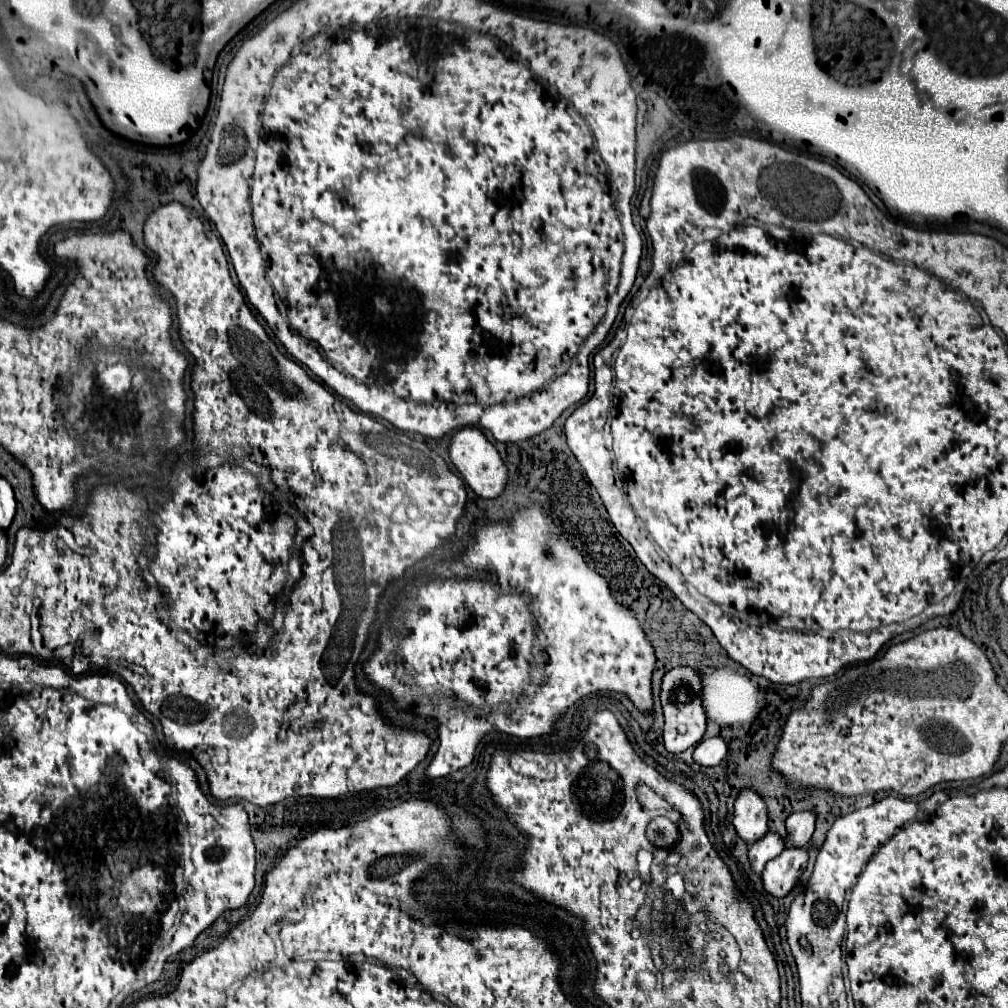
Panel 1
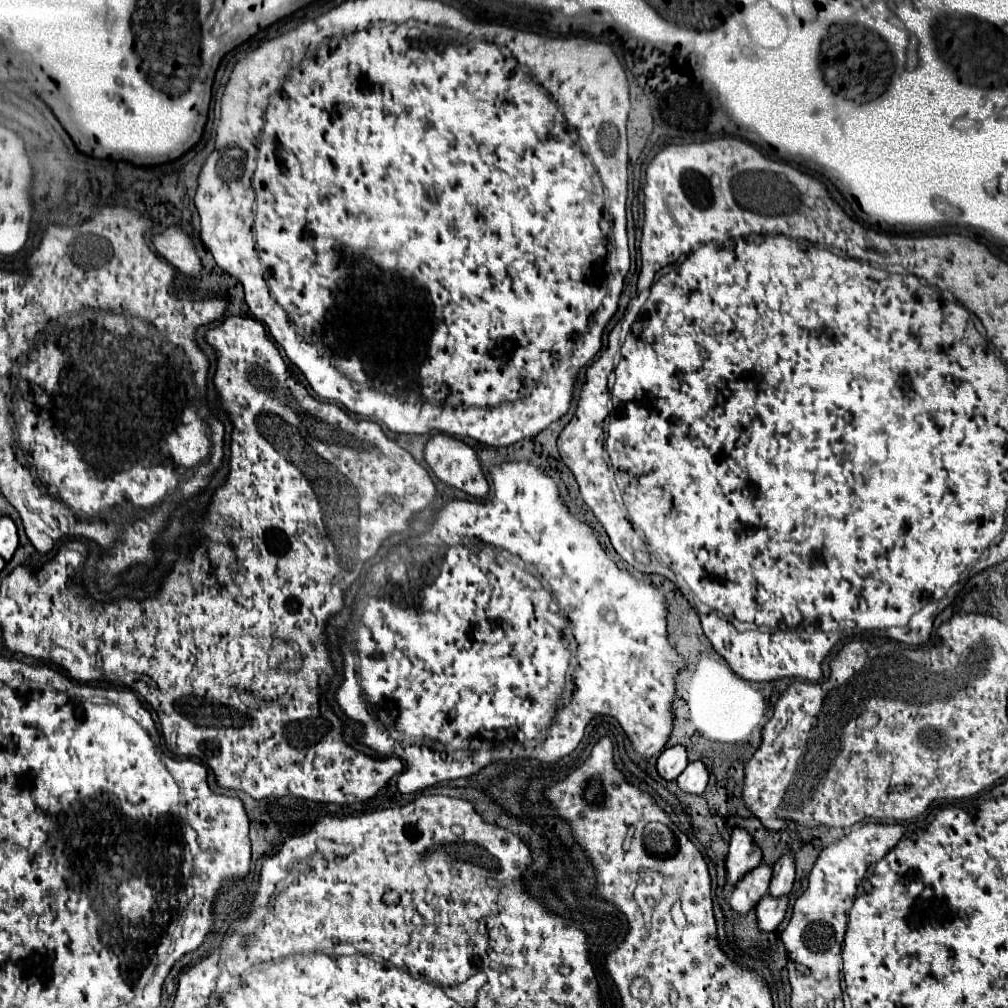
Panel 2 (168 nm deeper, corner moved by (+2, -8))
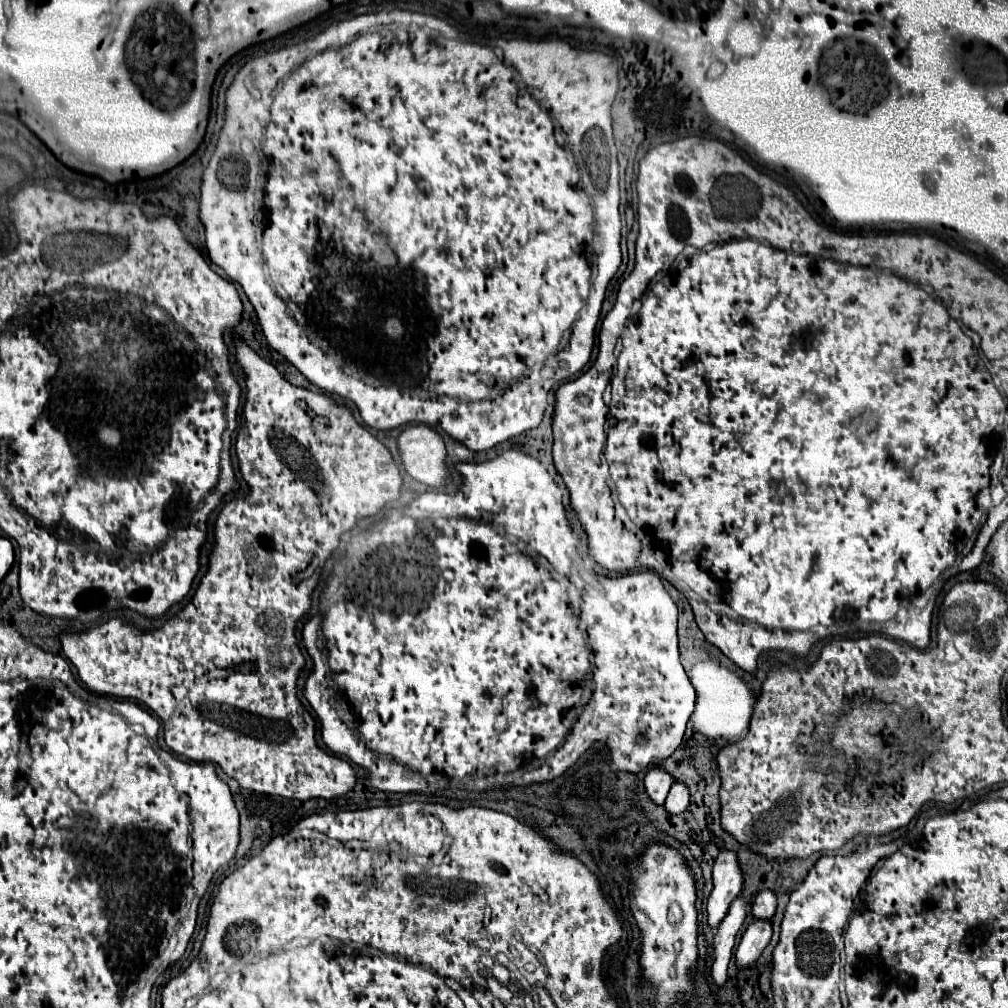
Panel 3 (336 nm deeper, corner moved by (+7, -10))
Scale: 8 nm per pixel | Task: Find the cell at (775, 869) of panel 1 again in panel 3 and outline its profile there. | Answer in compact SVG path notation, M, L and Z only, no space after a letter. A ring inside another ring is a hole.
M752 920L736 950L738 968L746 968L746 966L754 964L758 960L760 952L770 942L770 938L772 938L772 922L770 920Z

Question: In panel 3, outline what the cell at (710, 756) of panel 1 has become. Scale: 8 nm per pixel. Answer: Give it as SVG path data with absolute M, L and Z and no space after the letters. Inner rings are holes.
M674 782L674 786L668 792L668 798L664 802L666 810L670 814L680 814L680 812L684 812L688 808L688 804L690 804L690 790L688 790L688 786L684 782Z

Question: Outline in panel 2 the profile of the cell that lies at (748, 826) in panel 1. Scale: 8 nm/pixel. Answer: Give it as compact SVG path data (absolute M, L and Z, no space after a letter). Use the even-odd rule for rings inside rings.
M735 828L729 842L729 854L725 858L727 882L723 894L727 896L745 874L749 874L753 868L759 866L759 862L761 862L761 852L757 844L751 840L751 836L745 830Z

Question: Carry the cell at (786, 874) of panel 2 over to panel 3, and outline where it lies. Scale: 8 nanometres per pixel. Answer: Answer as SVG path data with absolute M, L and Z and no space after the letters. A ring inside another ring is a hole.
M760 890L754 898L752 916L754 918L772 918L776 912L776 892L774 890Z

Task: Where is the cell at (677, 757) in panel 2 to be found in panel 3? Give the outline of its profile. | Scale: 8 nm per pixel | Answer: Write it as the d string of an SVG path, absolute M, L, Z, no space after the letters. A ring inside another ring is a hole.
M654 766L648 770L646 778L644 778L644 786L646 786L646 792L648 796L656 802L656 804L664 804L666 796L668 796L668 790L670 786L674 784L674 776L660 768L660 766Z

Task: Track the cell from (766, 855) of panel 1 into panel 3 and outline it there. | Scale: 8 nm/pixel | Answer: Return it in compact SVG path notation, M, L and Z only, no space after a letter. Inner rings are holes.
M742 894L732 902L726 918L720 922L716 936L714 936L714 964L712 964L712 982L716 986L722 986L726 982L726 968L728 962L732 958L732 948L734 948L734 938L736 932L740 930L744 918L746 918L746 910L750 906L750 900L746 900Z

